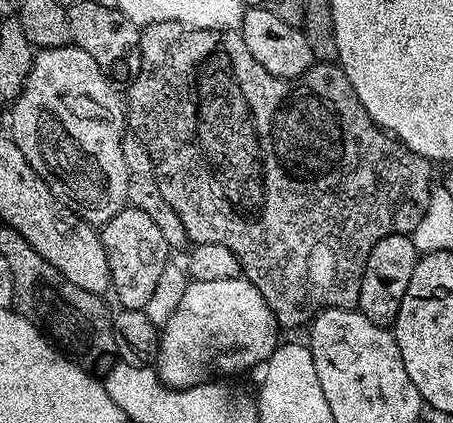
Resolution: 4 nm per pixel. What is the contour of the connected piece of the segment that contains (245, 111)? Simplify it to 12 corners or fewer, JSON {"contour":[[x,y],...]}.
{"contour":[[140,30],[126,125],[281,330],[356,309],[433,162],[339,64]]}

